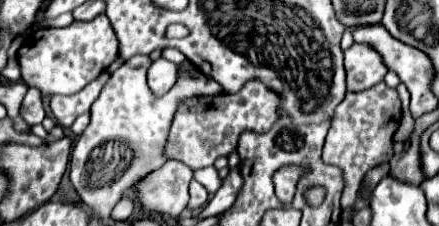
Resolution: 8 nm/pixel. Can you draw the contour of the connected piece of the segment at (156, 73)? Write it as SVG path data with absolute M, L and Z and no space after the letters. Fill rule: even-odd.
M159 58L151 64L149 68L149 74L147 74L147 80L149 80L149 88L155 96L163 96L167 94L173 86L175 86L175 80L177 80L177 66L171 64L169 60L165 58Z

